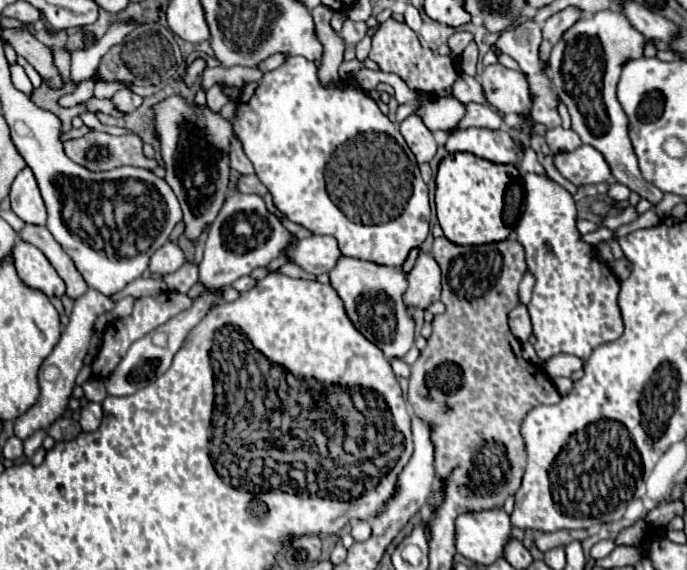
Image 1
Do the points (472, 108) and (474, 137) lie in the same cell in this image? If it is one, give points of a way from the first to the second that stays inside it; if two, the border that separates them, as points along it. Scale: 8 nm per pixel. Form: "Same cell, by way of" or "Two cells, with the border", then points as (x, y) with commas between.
Two cells, with the border (458, 127), (462, 129), (470, 127), (488, 128), (489, 130), (500, 130), (505, 128)

